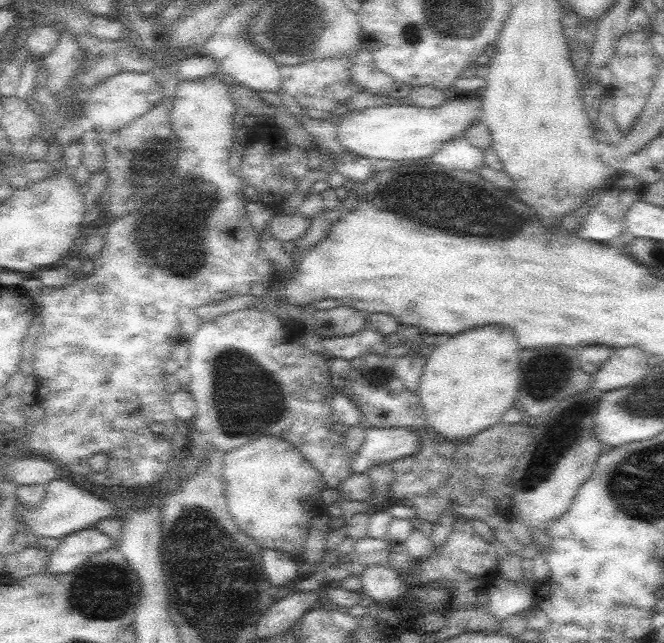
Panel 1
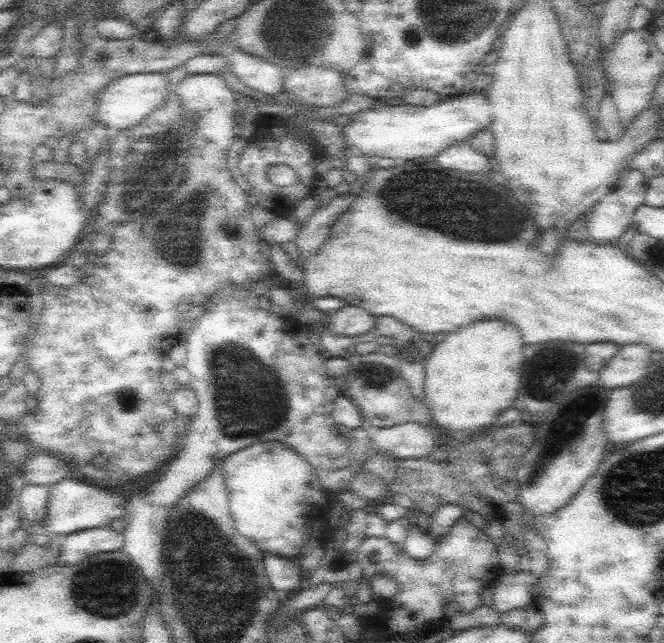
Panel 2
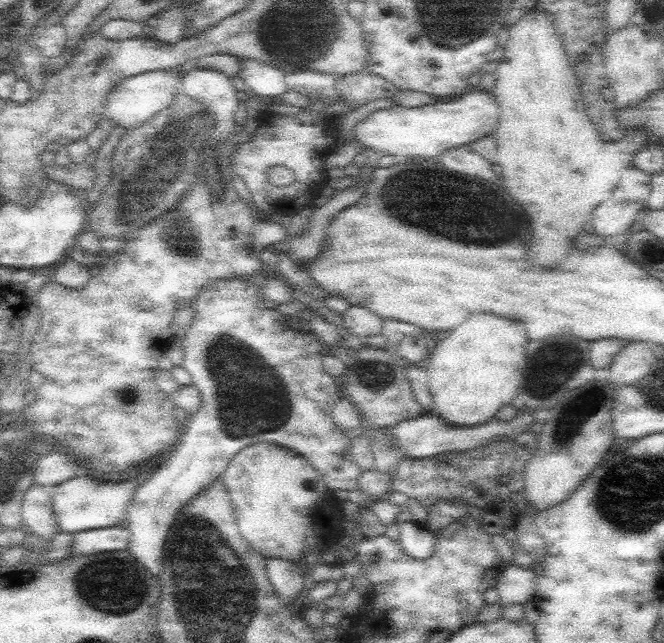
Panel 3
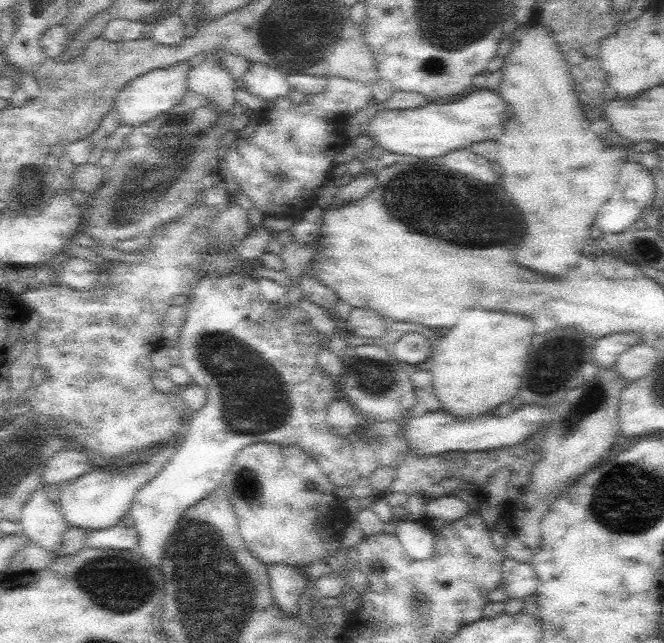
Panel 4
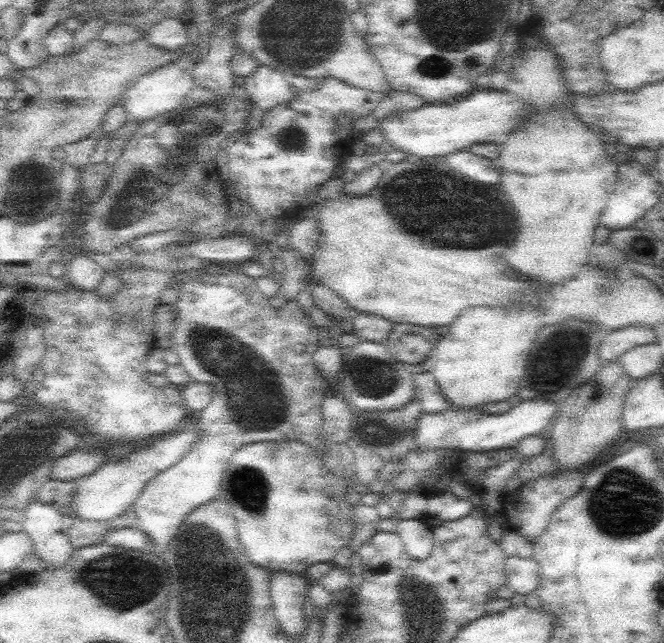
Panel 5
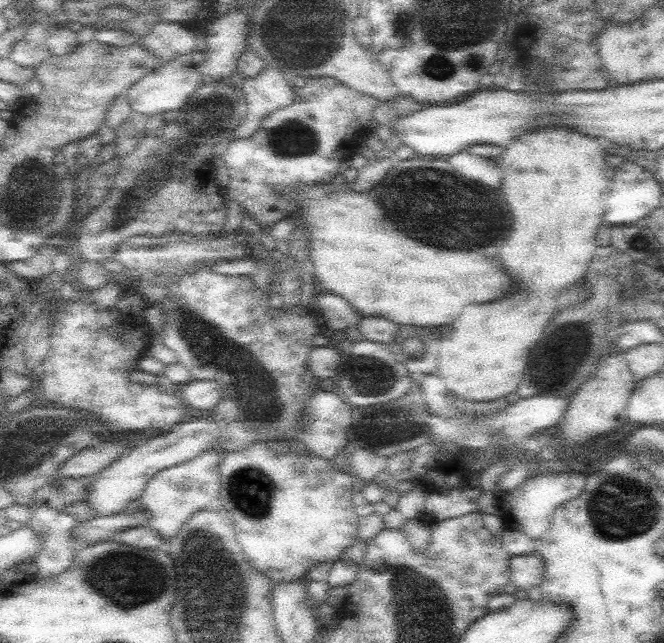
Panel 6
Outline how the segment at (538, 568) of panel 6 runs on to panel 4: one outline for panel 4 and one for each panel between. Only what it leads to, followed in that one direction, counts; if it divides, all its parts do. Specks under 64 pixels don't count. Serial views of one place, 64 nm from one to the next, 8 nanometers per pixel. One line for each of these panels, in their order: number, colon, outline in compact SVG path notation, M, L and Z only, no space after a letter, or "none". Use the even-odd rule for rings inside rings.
4: M505 558L501 564L501 590L507 594L509 600L525 600L537 592L539 578L533 564L515 562L513 558Z
5: M507 556L505 566L505 586L513 594L529 594L539 586L539 564L535 558L515 558Z

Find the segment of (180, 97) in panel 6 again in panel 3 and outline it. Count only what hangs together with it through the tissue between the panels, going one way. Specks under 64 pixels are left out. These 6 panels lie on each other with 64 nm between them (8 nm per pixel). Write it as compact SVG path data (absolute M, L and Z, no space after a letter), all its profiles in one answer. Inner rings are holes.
M181 66L169 72L143 72L143 74L125 78L107 94L103 118L111 120L111 124L115 124L117 128L127 128L127 130L139 128L153 114L161 112L171 104L179 86L181 86Z

